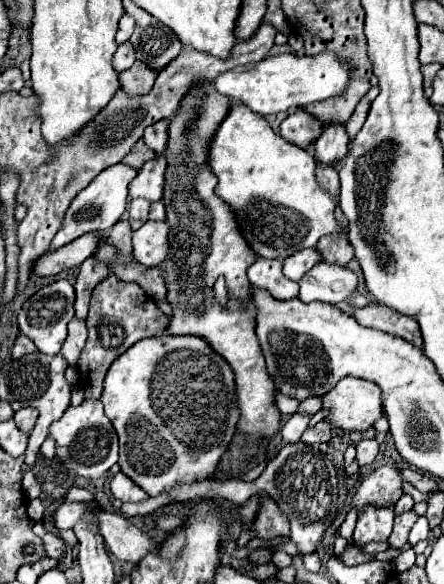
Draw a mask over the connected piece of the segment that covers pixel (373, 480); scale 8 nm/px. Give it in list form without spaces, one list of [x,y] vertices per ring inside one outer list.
[[[385,464],[377,468],[371,476],[363,478],[355,496],[353,496],[353,506],[361,512],[365,504],[375,504],[375,506],[393,506],[397,498],[401,498],[401,474],[395,466]]]

